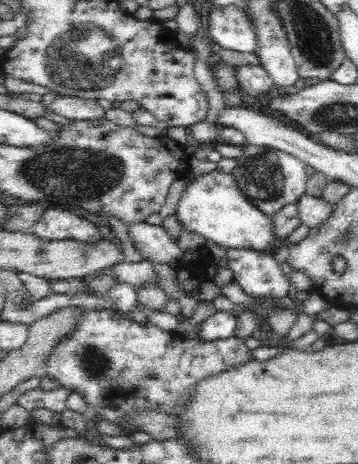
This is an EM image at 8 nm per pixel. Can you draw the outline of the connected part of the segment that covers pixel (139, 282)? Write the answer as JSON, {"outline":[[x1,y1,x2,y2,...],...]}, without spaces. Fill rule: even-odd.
{"outline":[[148,260,138,263,119,262,109,268,113,277,120,283,127,283,137,293,145,284,159,284,157,272]]}

